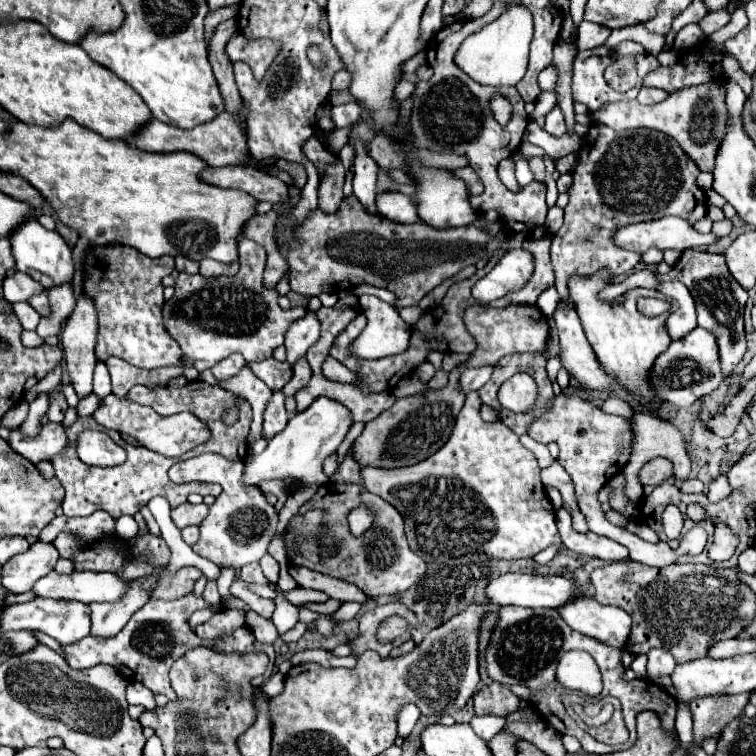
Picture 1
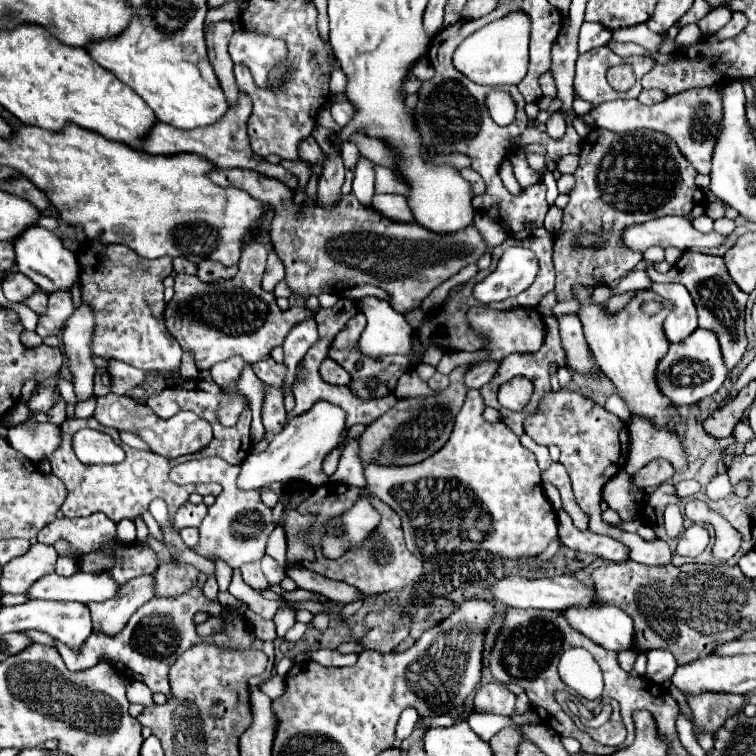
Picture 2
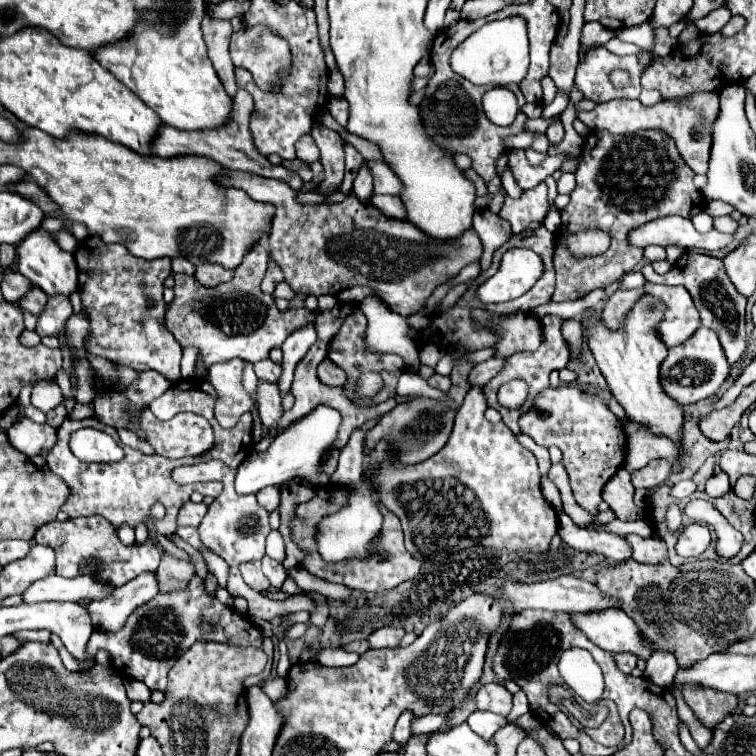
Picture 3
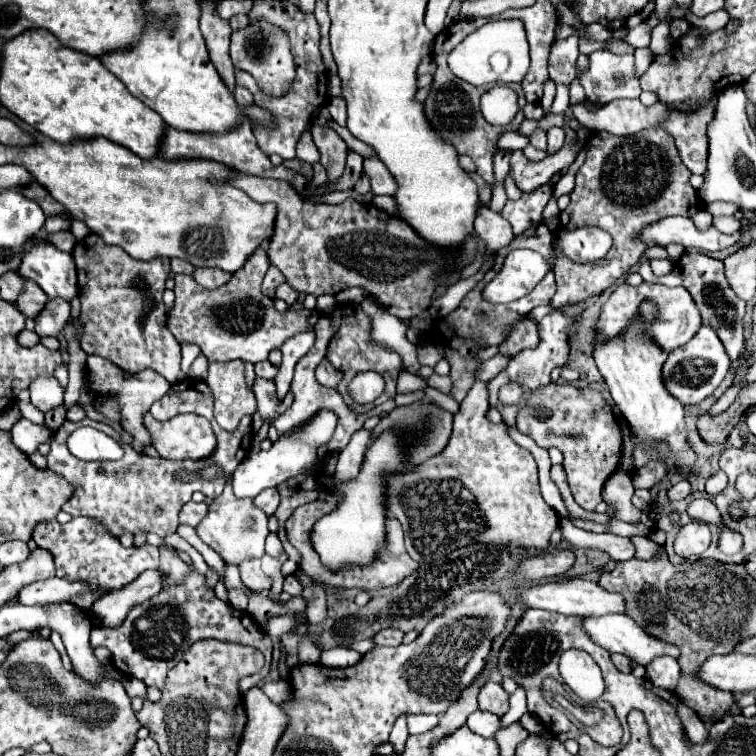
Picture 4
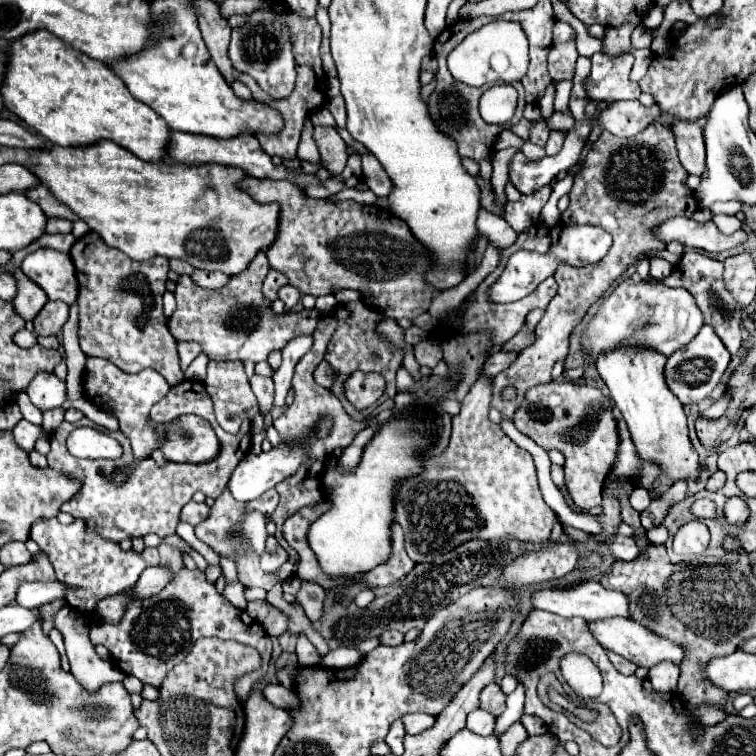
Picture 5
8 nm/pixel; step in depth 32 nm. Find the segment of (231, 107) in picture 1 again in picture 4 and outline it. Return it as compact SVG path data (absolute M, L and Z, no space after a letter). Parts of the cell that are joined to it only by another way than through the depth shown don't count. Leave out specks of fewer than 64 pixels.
M202 2L202 18L200 18L200 30L206 40L206 48L210 54L210 60L214 68L218 70L220 78L228 86L230 92L234 92L236 82L234 82L234 66L228 54L228 44L230 44L230 22L222 20L214 12L214 2Z

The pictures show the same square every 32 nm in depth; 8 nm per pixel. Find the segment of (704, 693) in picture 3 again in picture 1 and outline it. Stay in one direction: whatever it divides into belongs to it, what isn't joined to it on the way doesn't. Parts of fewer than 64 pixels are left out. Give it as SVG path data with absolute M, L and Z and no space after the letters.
M750 694L740 696L706 696L702 700L692 700L694 716L694 746L702 746L706 738L720 738L720 732L728 726L728 720L744 714Z

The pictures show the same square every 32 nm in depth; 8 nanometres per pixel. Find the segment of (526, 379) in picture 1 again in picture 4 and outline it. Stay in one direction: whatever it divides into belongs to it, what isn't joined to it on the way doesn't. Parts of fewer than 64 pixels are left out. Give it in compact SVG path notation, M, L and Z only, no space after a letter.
M510 382L510 384L504 384L500 388L500 402L502 404L508 404L508 406L518 404L522 400L522 396L524 396L524 386L522 384Z

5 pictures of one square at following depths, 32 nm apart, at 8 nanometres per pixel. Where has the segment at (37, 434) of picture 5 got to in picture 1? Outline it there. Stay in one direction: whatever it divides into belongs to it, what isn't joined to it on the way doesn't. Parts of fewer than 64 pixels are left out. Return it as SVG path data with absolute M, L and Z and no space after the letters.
M46 422L42 432L32 440L24 438L18 430L12 430L10 446L32 464L38 464L40 460L52 460L52 456L64 452L64 448L68 448L68 436L62 424Z

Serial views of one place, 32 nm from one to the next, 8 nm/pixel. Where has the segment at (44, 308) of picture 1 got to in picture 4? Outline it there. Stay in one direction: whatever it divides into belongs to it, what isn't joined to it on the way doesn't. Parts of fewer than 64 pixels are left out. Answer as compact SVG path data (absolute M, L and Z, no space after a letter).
M28 282L24 284L24 292L18 296L16 300L16 306L18 310L24 314L24 316L38 316L42 312L42 308L46 306L48 302L48 296L44 296L44 292L38 288L38 284L34 282Z

